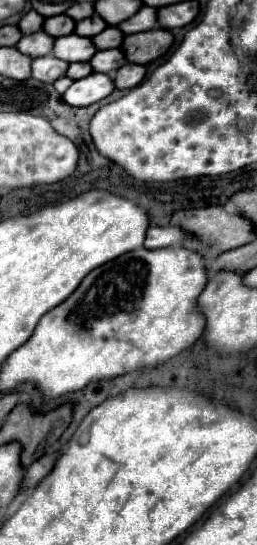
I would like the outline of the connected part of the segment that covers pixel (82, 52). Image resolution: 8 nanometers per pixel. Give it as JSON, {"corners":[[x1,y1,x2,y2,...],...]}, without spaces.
{"corners":[[71,33,71,35,55,39,53,55,67,61,67,63,89,61,93,57,93,53,97,53,97,47,93,45,93,41,89,37,81,37,77,33]]}

